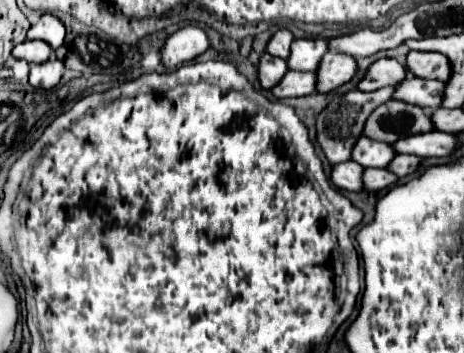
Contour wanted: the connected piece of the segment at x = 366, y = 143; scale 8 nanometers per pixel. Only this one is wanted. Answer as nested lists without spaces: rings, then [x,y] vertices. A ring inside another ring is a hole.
[[[361,137],[357,147],[353,149],[353,161],[361,163],[363,167],[387,167],[395,159],[397,151],[389,143],[373,141],[369,137]]]

